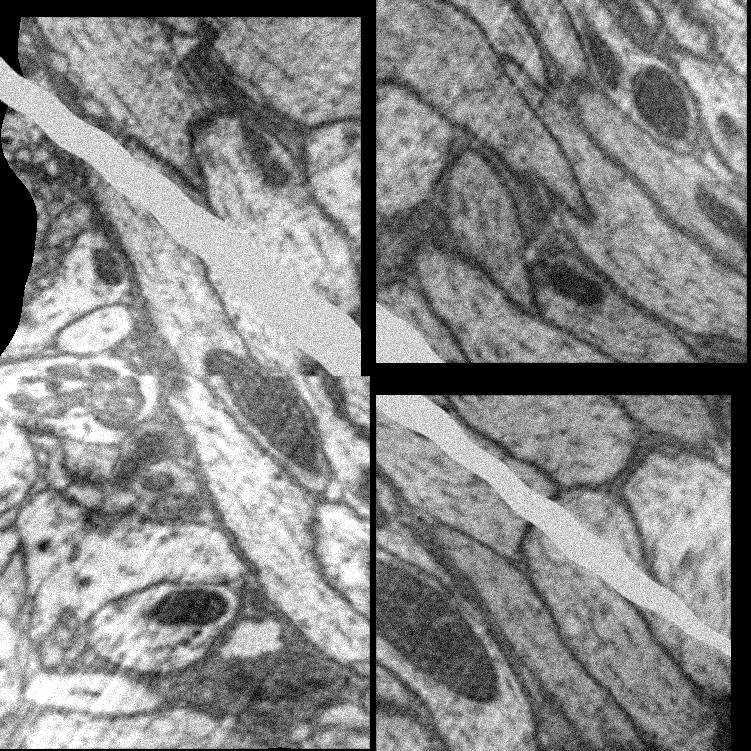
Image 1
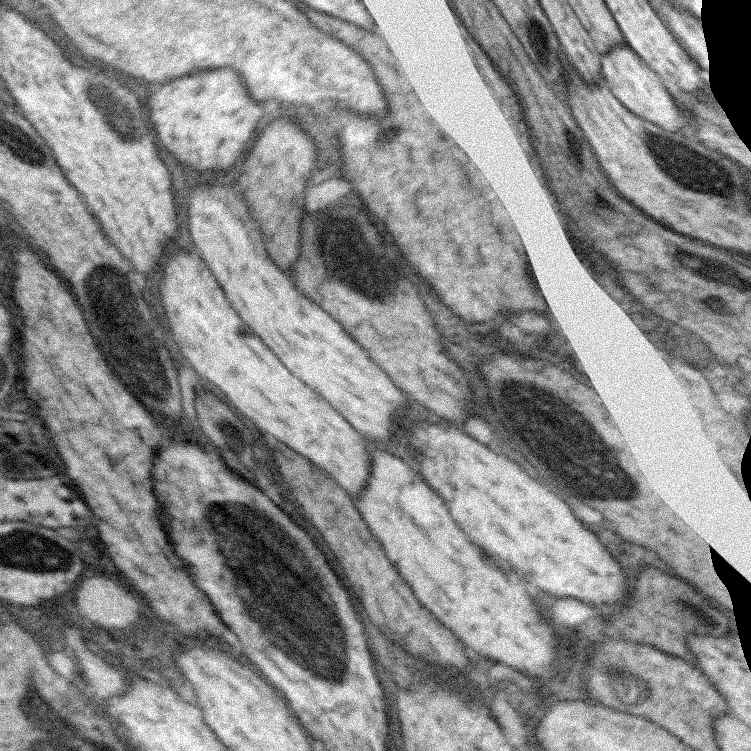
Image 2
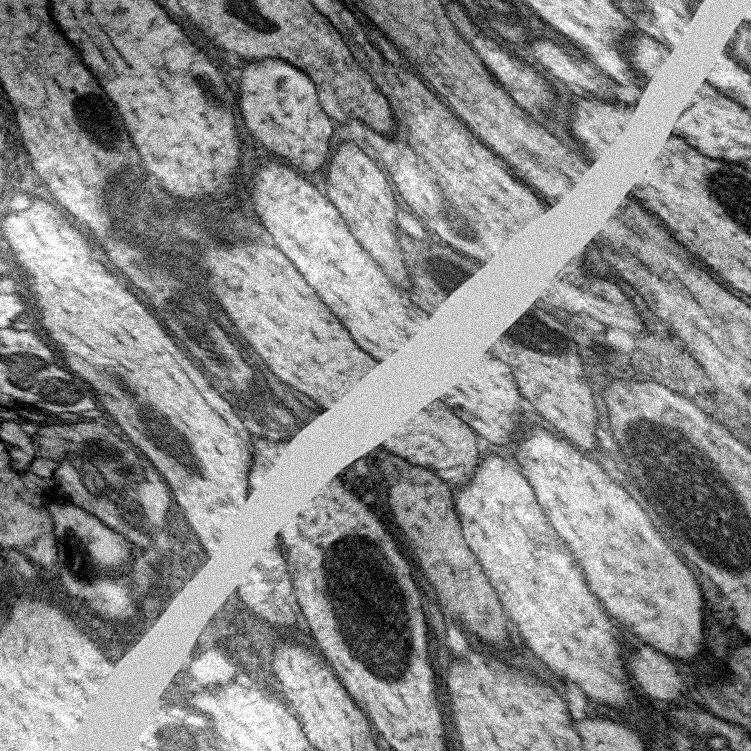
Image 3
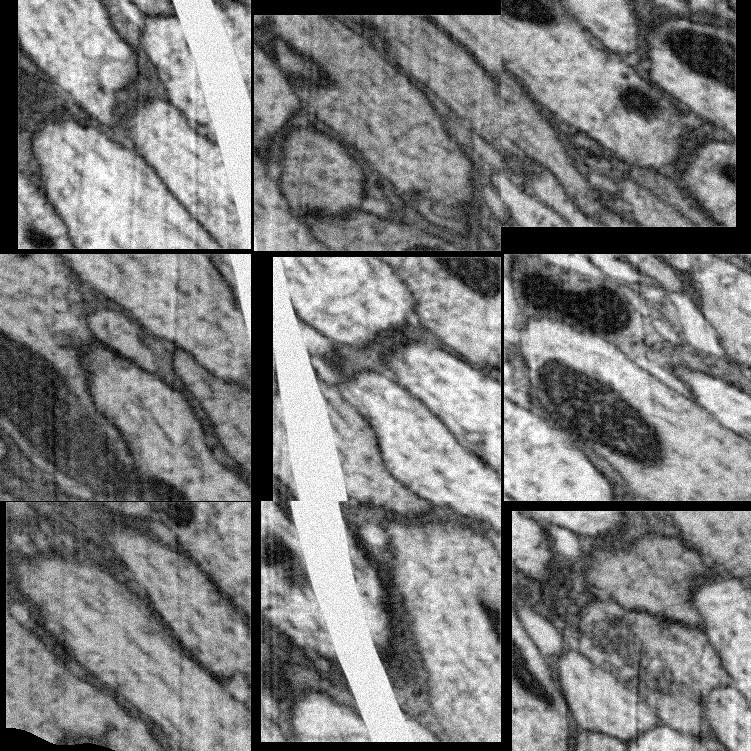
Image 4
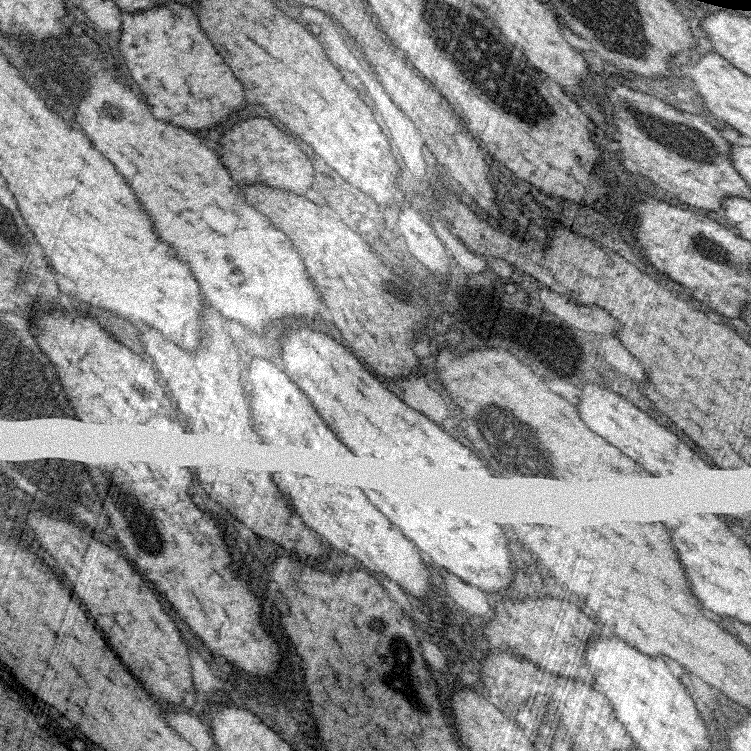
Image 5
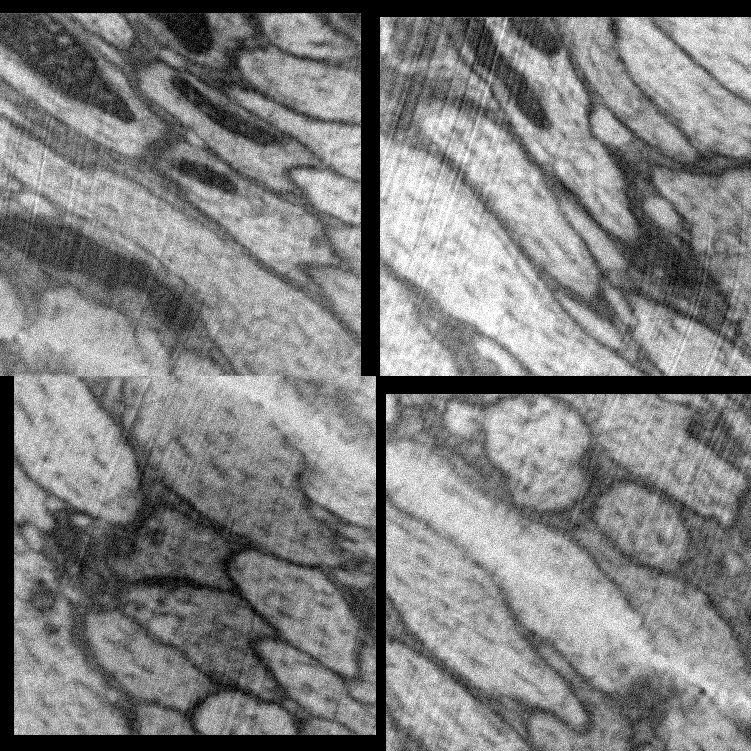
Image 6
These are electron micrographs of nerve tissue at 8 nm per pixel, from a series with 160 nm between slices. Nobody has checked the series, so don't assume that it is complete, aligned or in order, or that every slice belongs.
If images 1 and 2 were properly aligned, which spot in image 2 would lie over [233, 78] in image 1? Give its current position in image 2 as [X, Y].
[91, 52]

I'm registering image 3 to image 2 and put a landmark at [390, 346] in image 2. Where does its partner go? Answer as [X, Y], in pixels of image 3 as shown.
[569, 397]

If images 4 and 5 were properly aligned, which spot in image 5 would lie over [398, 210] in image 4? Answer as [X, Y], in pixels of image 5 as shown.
[361, 224]

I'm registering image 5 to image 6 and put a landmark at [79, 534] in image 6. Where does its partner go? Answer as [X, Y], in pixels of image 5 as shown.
[415, 561]

